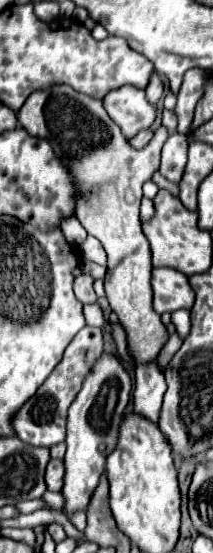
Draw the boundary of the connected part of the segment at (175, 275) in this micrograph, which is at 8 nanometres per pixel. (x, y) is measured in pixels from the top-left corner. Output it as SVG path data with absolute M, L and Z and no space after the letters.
M156 267L152 271L152 307L158 315L174 313L178 309L192 309L194 291L188 285L188 277L170 267Z

